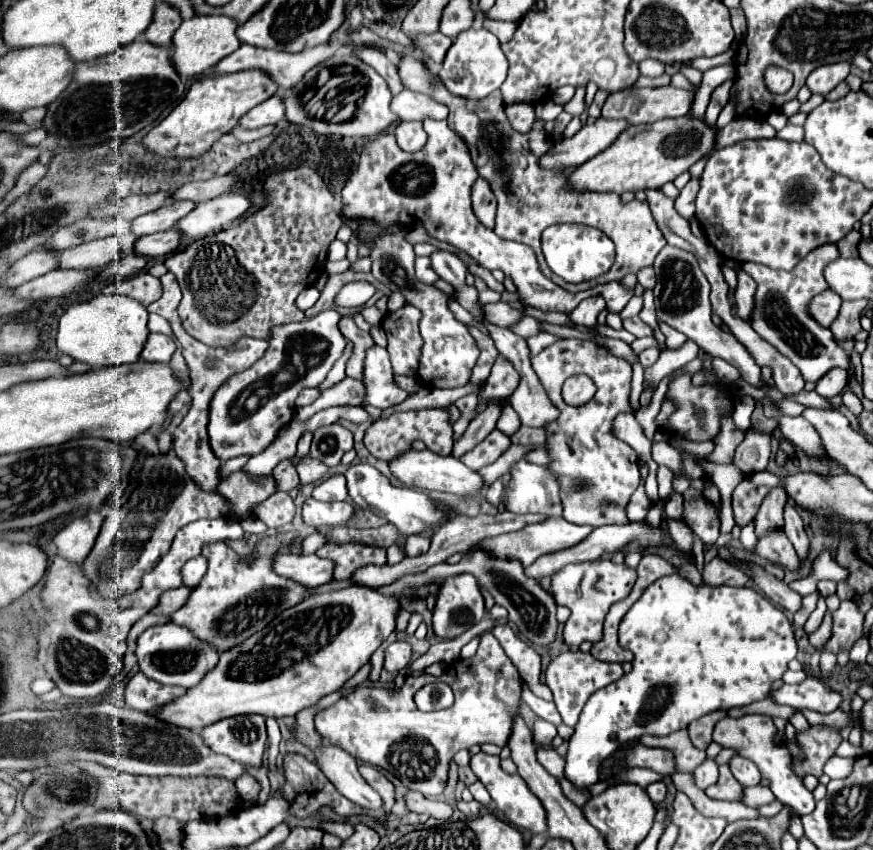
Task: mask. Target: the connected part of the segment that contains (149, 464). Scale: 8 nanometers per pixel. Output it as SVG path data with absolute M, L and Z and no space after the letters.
M171 449L167 455L141 455L141 483L133 491L127 505L121 507L121 533L113 543L113 549L105 545L103 531L89 557L83 563L83 575L95 585L105 599L121 599L123 595L139 589L141 577L151 571L161 555L165 555L173 543L175 533L197 519L229 517L229 507L219 493L207 493L199 489L185 473L183 463Z

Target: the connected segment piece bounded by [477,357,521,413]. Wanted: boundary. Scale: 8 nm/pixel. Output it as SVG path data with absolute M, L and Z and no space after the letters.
M497 357L493 371L489 375L489 379L485 381L481 393L479 393L479 413L487 407L489 399L507 399L507 395L511 395L515 391L515 387L519 385L519 373L511 367L511 363L507 363L507 359Z

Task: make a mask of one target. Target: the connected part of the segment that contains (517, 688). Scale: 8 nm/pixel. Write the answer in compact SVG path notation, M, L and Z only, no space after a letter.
M483 633L477 655L467 661L455 661L439 677L439 681L451 685L455 696L453 705L439 713L421 713L413 703L413 695L419 687L433 681L437 677L427 673L413 675L397 693L379 687L357 687L349 697L319 711L315 715L315 729L355 759L381 767L397 775L407 789L435 799L447 785L449 763L459 749L483 743L507 745L513 715L521 701L521 677L499 641L491 633Z

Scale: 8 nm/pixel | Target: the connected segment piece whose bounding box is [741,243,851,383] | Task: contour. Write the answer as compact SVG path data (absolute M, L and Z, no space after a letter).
M827 243L827 245L811 251L811 255L807 255L807 259L803 259L791 271L771 271L769 267L763 267L757 263L741 265L743 271L749 273L757 281L751 327L765 341L769 341L777 351L781 351L795 367L799 367L805 381L813 381L813 383L835 367L841 367L847 371L851 365L851 357L833 339L831 331L827 327L821 327L819 323L815 323L811 319L811 315L807 313L807 303L811 301L811 297L815 297L827 289L823 269L837 257L839 257L837 245Z

